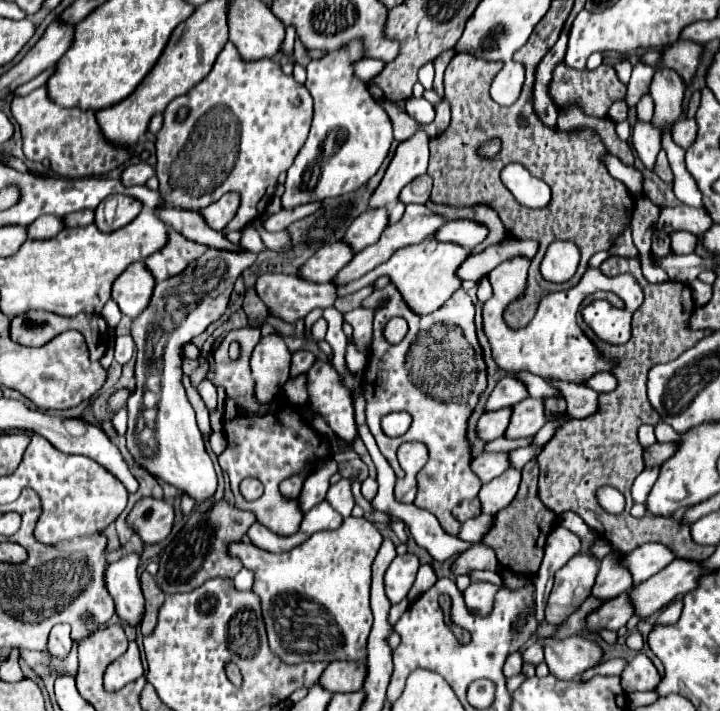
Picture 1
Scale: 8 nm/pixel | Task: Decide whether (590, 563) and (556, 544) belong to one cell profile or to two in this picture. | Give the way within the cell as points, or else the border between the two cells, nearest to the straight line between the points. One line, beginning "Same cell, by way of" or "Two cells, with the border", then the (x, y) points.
Two cells, with the border (545, 621), (545, 607), (553, 588), (554, 576), (572, 556), (578, 553)

